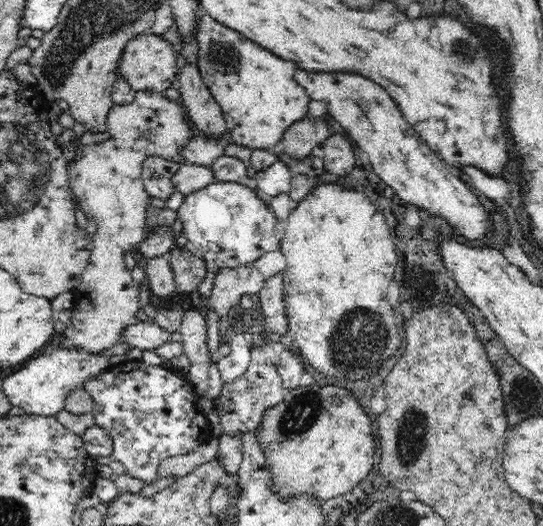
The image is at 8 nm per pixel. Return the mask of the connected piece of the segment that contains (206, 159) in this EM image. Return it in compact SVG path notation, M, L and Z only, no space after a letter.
M229 133L220 141L195 135L181 147L183 161L180 163L210 166L218 157L225 155L225 147L230 142Z

